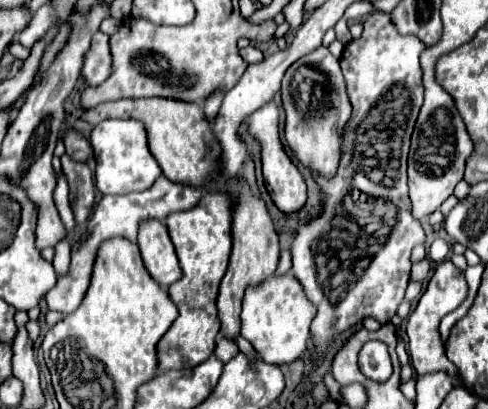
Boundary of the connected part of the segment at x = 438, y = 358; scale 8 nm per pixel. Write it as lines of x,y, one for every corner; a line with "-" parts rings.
445,259
443,263
439,263
439,267
435,269
435,275
431,277
427,291
423,293
423,297
419,299
415,311
407,317
407,339
409,339
409,357
411,357
411,365
415,367
417,375
427,375
433,373
437,369
449,369
451,377
453,377
453,385
459,387
459,379
455,373
455,365
445,357
445,349
441,345
441,335
439,335
439,321
451,313
453,309
457,309
467,297
467,281
463,271
459,271
449,259

